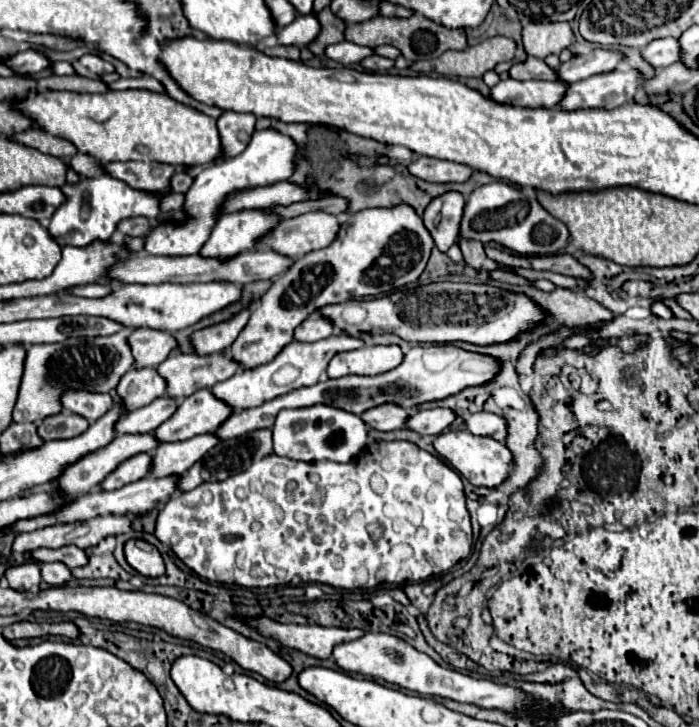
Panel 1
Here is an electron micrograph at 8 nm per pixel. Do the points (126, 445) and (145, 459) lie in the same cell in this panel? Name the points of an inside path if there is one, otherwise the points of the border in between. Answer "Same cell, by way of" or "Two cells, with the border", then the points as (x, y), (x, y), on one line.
Two cells, with the border (101, 488), (100, 485), (103, 483), (103, 480), (125, 460), (129, 460), (129, 458), (137, 454), (153, 454)

